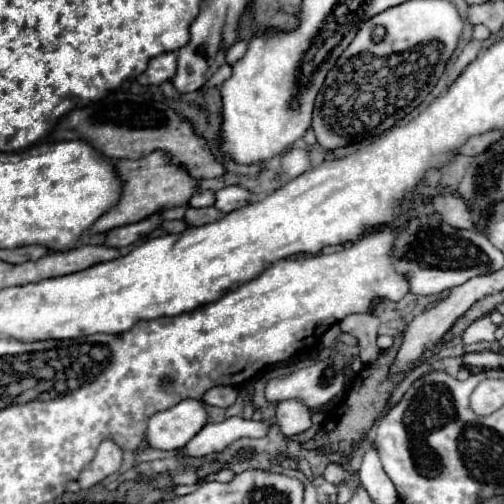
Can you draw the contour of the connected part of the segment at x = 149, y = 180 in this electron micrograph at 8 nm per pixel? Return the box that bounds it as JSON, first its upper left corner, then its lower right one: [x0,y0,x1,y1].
[92,151,198,233]

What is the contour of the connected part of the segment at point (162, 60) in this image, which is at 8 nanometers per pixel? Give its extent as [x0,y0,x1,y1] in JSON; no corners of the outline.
[138,53,176,85]

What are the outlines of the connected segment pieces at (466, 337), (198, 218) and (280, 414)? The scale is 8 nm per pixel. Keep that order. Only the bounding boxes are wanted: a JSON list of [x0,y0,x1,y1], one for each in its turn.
[[462,315,498,343],[184,207,224,227],[276,399,312,437]]

